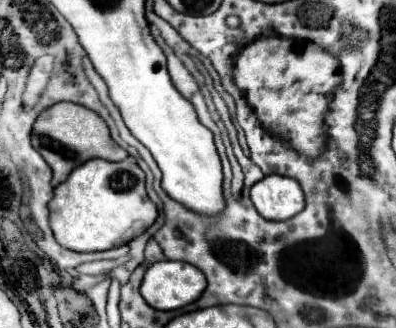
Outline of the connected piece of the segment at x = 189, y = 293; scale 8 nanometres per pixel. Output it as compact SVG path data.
M161 261L147 269L141 283L141 295L151 307L171 311L197 301L205 287L207 281L195 265L183 261Z

